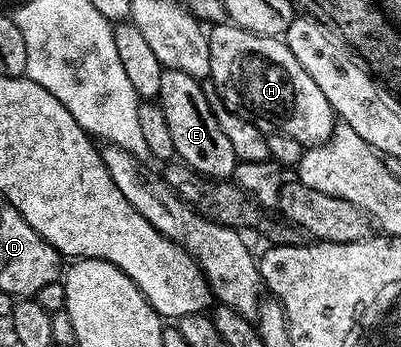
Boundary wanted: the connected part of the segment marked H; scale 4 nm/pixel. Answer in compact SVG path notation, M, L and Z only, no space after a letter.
M224 22L214 25L207 32L207 41L209 42L209 62L211 63L211 75L209 78L217 86L217 90L229 111L241 118L245 118L249 122L253 122L253 126L257 126L257 130L277 135L289 135L290 138L295 138L297 142L304 146L318 146L330 138L331 132L335 129L337 123L335 111L329 106L325 94L321 94L321 89L317 87L317 82L313 82L313 78L309 78L309 74L305 74L305 69L301 66L301 62L297 62L297 58L293 58L293 50L289 50L289 46L282 39L274 36L258 36L252 32L241 30L235 24Z

